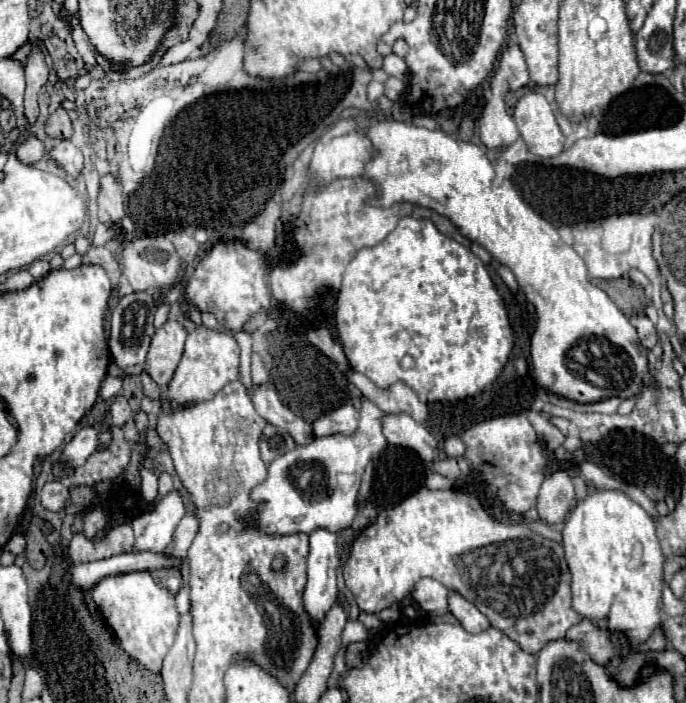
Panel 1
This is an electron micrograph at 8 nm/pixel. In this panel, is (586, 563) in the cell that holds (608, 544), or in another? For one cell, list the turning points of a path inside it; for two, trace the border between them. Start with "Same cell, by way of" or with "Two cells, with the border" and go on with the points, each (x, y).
Same cell, by way of (594, 566)

